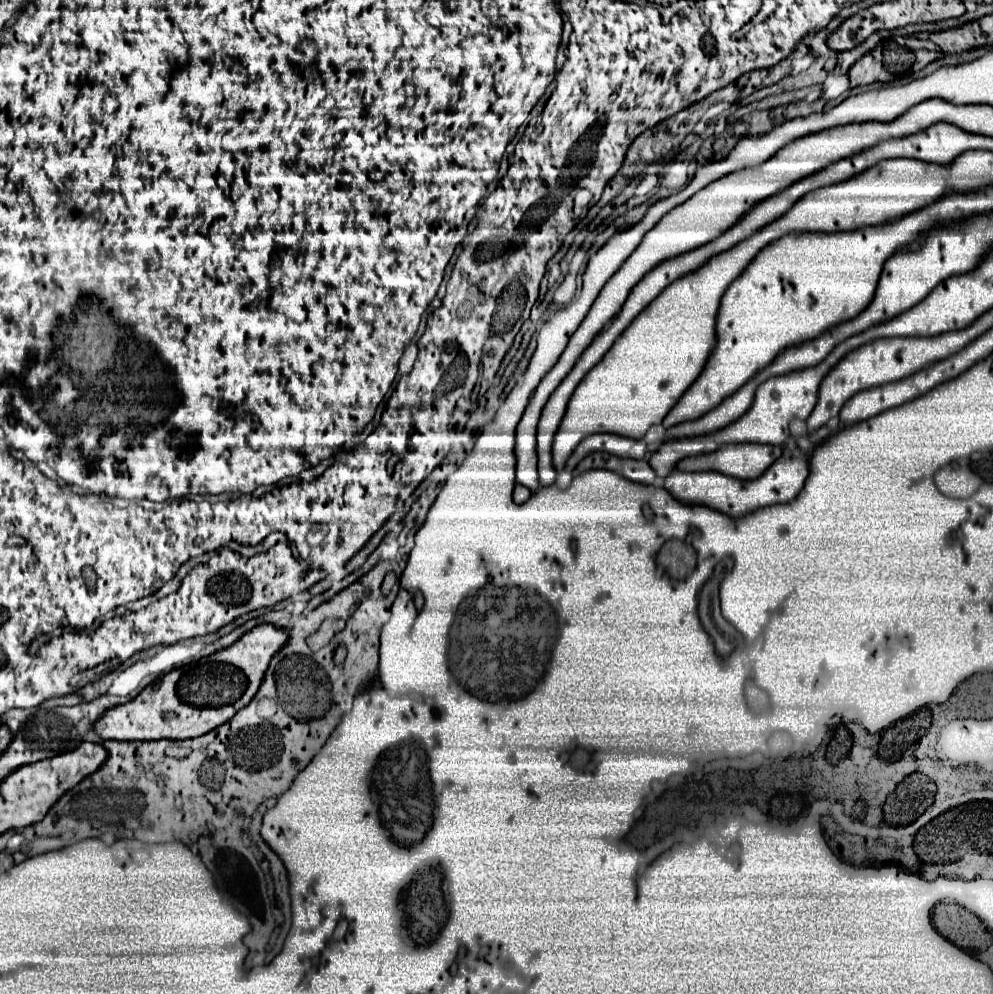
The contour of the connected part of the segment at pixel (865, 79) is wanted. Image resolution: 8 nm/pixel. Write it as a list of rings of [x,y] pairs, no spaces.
[[[880,46],[874,48],[872,52],[864,54],[860,60],[856,60],[848,70],[848,78],[850,78],[850,88],[862,86],[862,84],[872,84],[872,82],[892,80],[892,74],[882,64]]]

